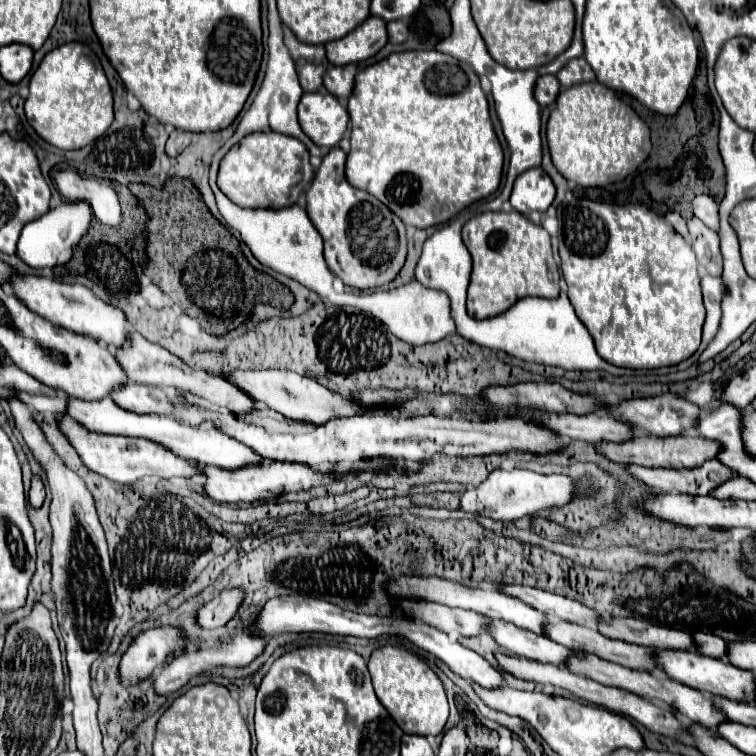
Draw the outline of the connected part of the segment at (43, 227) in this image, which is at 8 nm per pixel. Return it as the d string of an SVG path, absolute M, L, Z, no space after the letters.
M74 202L74 204L60 204L58 208L46 212L42 218L28 222L22 228L18 240L18 256L32 268L46 268L56 264L66 264L72 258L72 246L86 234L92 220L92 212L88 204Z

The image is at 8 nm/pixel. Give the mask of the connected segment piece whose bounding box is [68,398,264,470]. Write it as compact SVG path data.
M70 398L68 414L72 418L76 418L76 422L80 422L82 426L88 426L88 430L92 430L96 434L120 434L120 436L148 438L148 440L154 440L154 442L170 448L174 454L178 454L186 460L194 460L198 464L212 464L212 466L220 466L226 470L236 470L236 468L242 468L248 464L264 462L264 458L260 458L258 454L248 450L248 446L226 436L224 432L220 432L216 428L190 428L190 426L180 424L176 418L170 418L168 414L166 416L164 414L136 414L130 410L122 410L112 398L102 398L102 400L94 400L94 402Z

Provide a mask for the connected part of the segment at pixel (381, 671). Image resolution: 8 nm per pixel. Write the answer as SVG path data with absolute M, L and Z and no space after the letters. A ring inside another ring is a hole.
M384 646L372 652L368 670L372 674L378 700L386 706L390 716L406 734L438 736L444 730L448 720L446 692L440 678L420 656L396 646Z

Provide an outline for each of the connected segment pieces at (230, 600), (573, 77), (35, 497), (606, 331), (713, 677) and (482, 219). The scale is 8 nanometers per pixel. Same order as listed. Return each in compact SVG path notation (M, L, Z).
M238 588L222 590L214 600L204 604L196 614L196 624L204 630L224 626L238 610L242 602L242 592Z
M574 58L556 74L556 78L560 82L560 88L568 88L580 82L592 82L596 80L596 74L592 72L592 68L584 58Z
M36 474L36 476L32 478L32 486L30 486L30 504L32 504L32 506L42 506L44 494L46 494L44 482L42 482L42 478Z
M574 198L570 204L558 206L558 254L562 260L562 274L568 282L568 298L576 316L592 334L598 354L614 366L674 366L692 356L700 346L704 306L692 236L690 230L688 240L676 234L664 216L666 214L656 214L640 203L608 205L598 200Z
M660 650L660 670L670 676L676 682L682 682L694 690L726 696L732 700L752 700L752 688L754 688L754 676L746 670L740 670L720 658L710 658L704 654L698 654L696 650Z
M484 212L470 218L462 228L462 240L472 254L472 276L468 286L468 314L492 318L506 312L524 296L559 296L560 272L552 256L550 236L520 212Z

